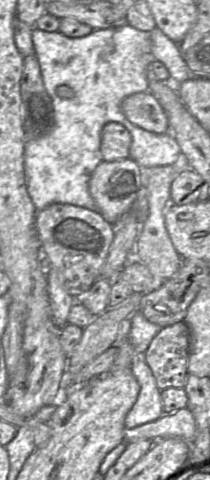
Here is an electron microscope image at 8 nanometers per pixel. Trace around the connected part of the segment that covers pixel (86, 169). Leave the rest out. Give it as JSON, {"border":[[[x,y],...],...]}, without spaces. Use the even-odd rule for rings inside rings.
{"border":[[[122,24],[107,29],[95,29],[84,37],[70,38],[59,31],[46,32],[33,28],[32,42],[54,114],[53,127],[47,135],[36,140],[25,141],[26,186],[37,211],[51,204],[60,203],[98,212],[89,193],[89,180],[97,165],[103,161],[100,152],[101,131],[109,122],[120,123],[129,131],[131,135],[129,157],[140,167],[167,166],[181,161],[180,147],[171,132],[156,134],[137,127],[125,117],[121,109],[121,103],[127,96],[149,91],[149,68],[153,62],[150,32],[143,32],[128,24]],[[60,86],[71,89],[71,96],[65,98],[58,96],[57,90]]]}

